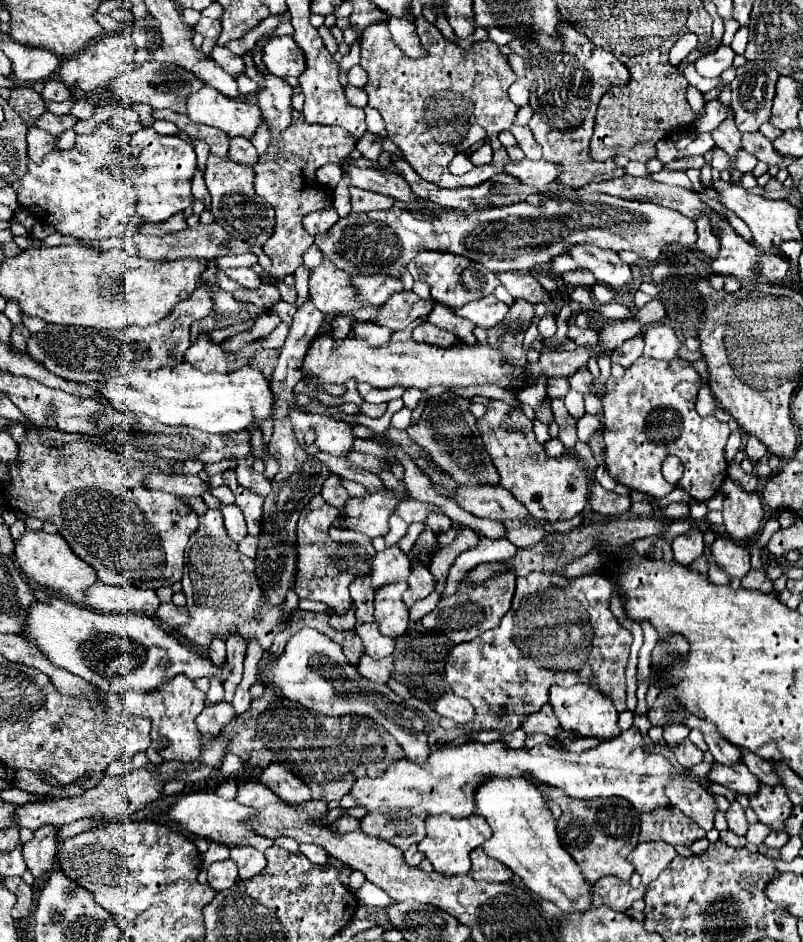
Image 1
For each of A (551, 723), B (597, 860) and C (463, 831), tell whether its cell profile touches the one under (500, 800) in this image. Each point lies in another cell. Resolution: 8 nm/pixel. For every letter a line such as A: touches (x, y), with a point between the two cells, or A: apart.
A: apart
B: touches (570, 854)
C: touches (488, 825)

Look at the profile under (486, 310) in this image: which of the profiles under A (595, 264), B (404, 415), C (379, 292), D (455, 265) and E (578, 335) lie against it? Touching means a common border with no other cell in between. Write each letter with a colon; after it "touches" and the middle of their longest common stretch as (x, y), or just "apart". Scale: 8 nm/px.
A: apart
B: apart
C: apart
D: touches (471, 301)
E: apart

